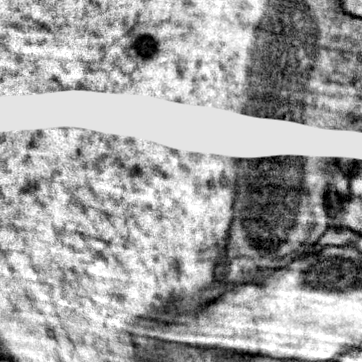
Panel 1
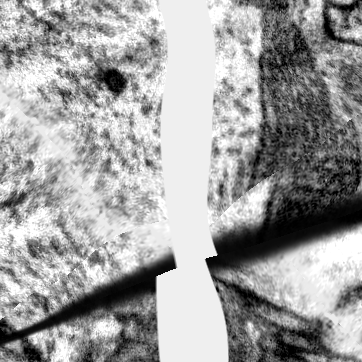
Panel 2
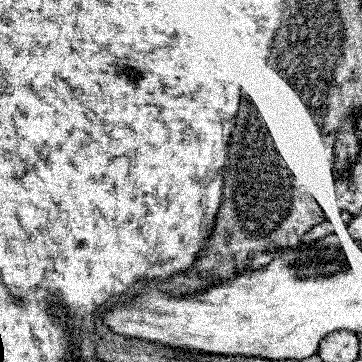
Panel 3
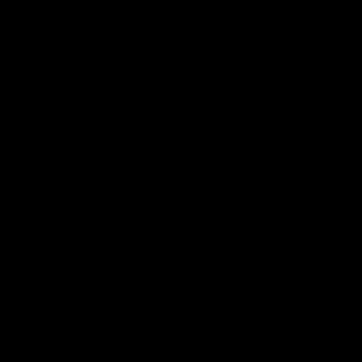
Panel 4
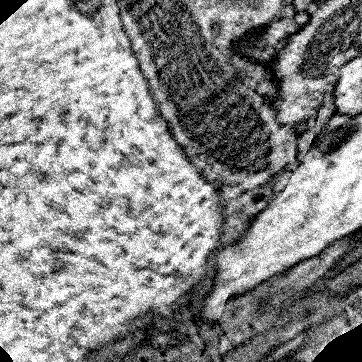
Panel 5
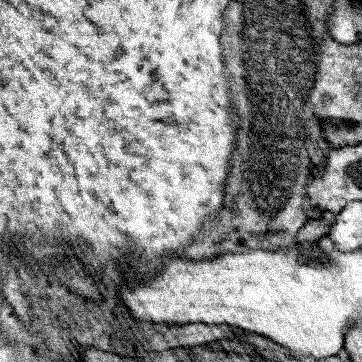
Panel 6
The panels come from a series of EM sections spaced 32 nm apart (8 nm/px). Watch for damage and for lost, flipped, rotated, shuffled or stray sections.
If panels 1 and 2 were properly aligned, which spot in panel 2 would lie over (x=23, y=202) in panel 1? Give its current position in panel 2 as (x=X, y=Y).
(x=0, y=217)

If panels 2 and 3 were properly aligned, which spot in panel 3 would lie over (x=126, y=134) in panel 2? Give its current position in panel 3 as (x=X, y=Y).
(x=156, y=123)

